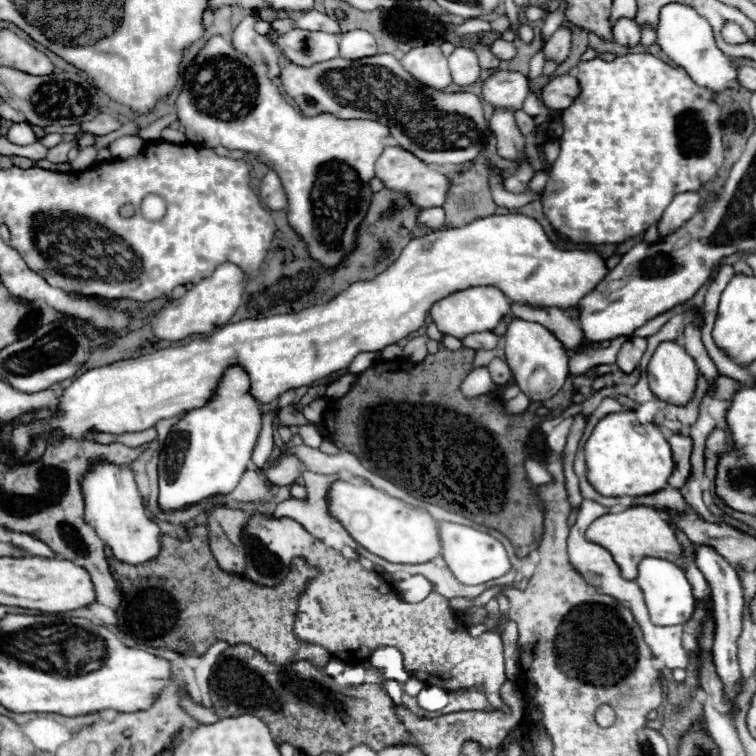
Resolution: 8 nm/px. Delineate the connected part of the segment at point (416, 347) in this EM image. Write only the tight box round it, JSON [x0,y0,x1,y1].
[404,335,428,363]

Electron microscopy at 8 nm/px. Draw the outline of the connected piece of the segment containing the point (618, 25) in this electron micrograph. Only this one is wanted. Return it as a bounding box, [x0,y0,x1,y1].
[612,19,640,45]

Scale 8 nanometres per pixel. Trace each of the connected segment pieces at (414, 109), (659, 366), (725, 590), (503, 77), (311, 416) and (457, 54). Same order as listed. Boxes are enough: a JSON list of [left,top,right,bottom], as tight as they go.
[[280,55,488,165],[648,341,698,405],[696,547,744,699],[482,71,528,111],[302,399,326,423],[448,47,480,87]]

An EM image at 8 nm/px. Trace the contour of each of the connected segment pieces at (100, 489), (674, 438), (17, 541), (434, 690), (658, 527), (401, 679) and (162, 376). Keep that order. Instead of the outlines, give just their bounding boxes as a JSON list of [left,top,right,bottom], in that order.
[[80,461,160,565],[668,433,692,489],[14,533,56,557],[416,685,450,711],[586,507,682,579],[368,647,408,683],[12,213,608,457]]

